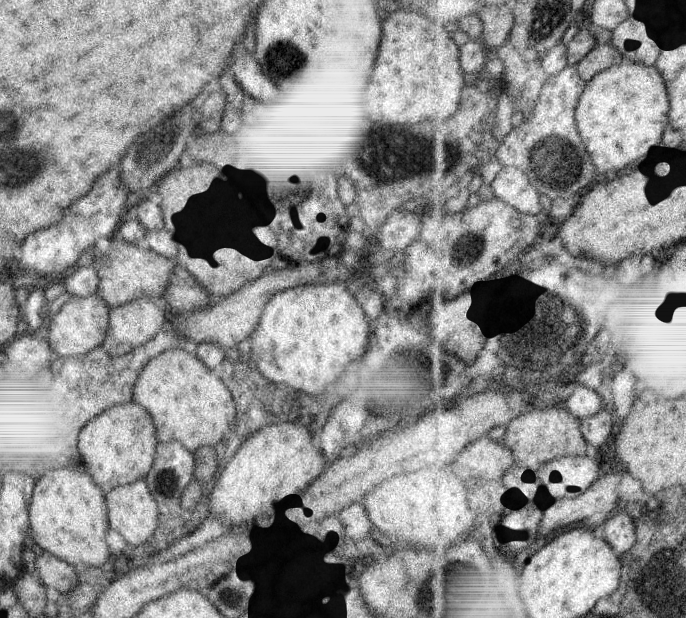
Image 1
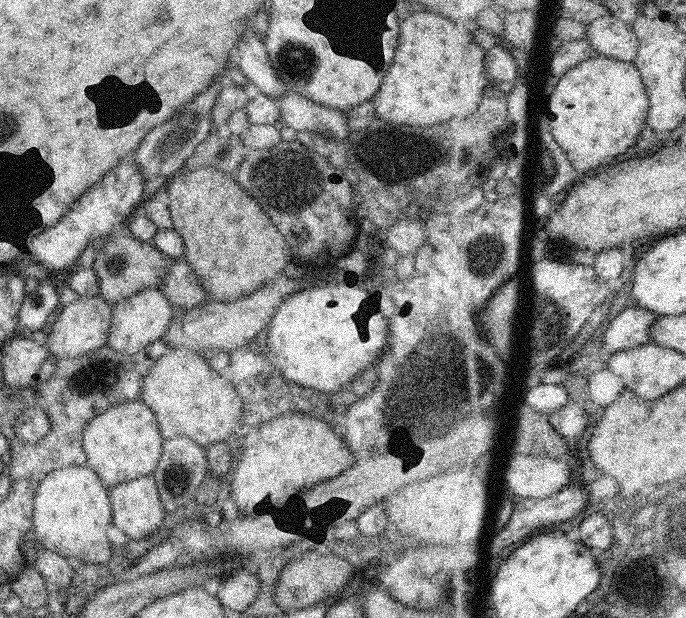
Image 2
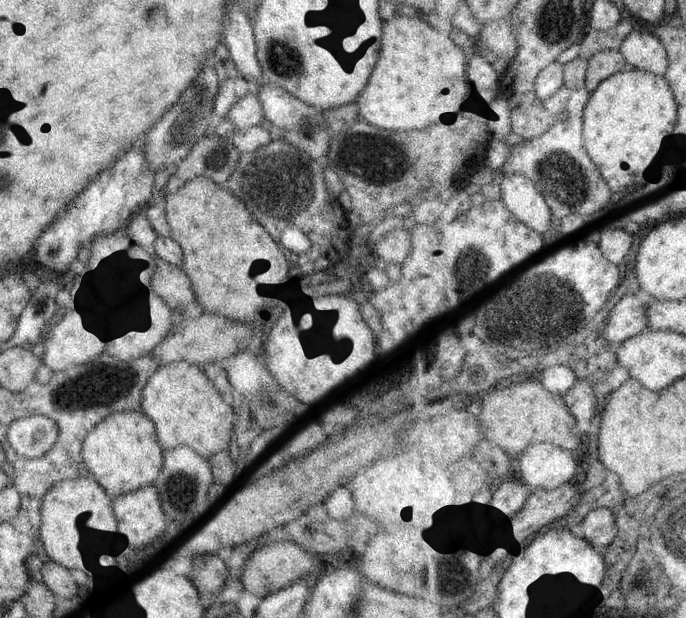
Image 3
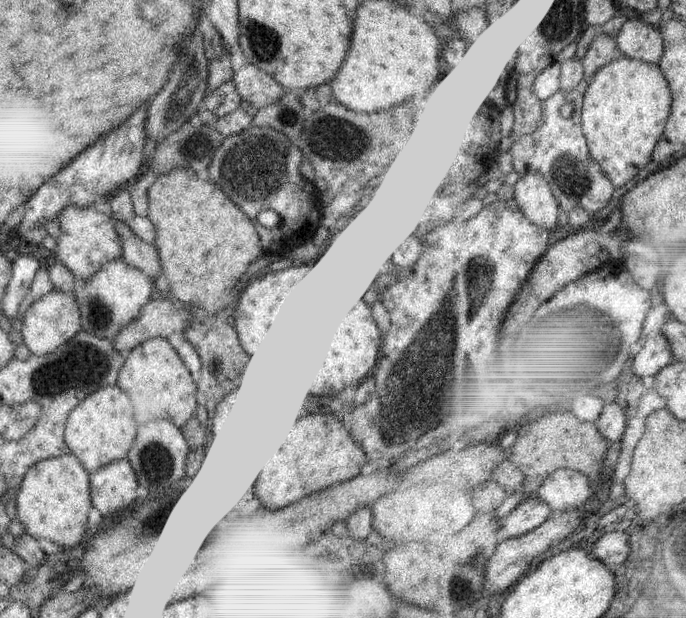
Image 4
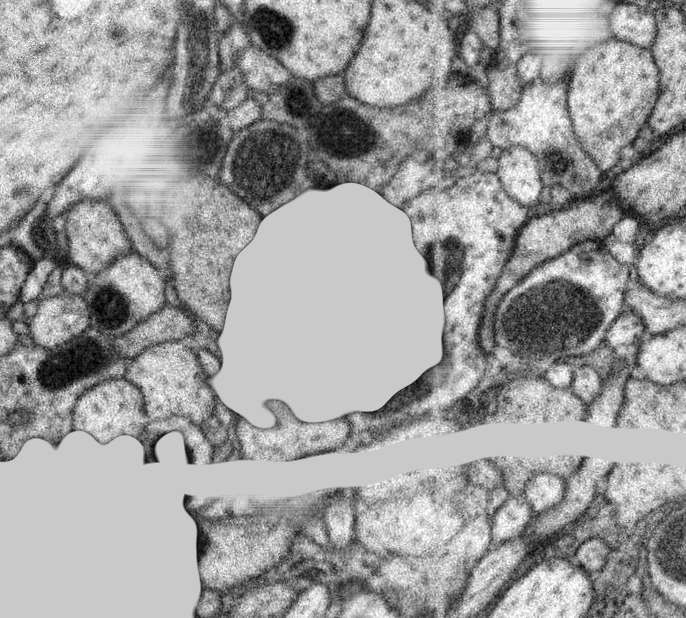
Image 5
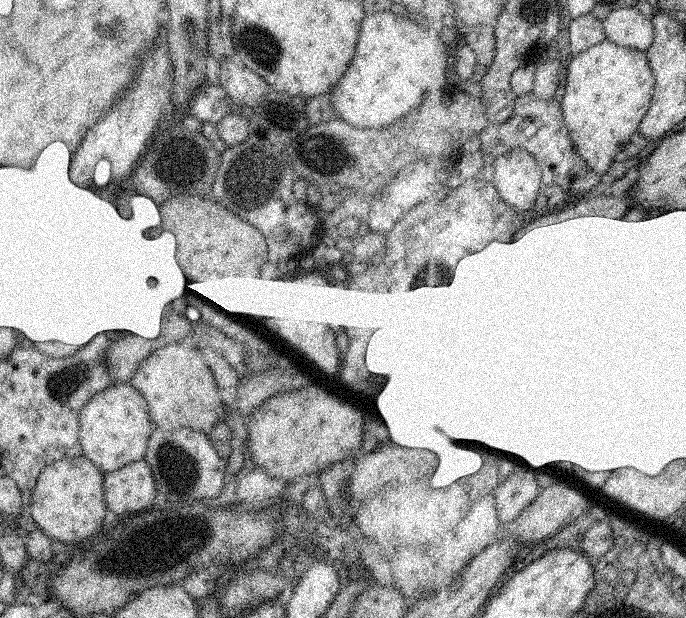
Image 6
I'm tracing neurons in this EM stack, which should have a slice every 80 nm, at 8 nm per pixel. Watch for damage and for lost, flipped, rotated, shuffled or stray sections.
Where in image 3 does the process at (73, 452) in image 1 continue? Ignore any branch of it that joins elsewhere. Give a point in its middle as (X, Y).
(78, 397)

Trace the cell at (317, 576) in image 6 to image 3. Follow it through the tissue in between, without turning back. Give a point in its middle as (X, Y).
(276, 613)

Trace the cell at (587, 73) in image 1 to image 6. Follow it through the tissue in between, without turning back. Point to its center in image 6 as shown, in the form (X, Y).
(587, 32)

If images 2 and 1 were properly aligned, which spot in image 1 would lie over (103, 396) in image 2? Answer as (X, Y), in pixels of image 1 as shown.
(96, 395)

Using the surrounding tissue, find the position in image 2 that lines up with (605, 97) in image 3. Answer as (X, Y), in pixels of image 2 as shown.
(570, 83)

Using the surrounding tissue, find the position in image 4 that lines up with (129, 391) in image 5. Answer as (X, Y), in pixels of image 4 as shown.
(117, 394)

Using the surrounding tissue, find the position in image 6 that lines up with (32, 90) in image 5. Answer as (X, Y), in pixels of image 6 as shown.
(26, 82)

